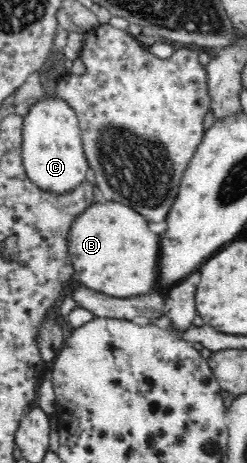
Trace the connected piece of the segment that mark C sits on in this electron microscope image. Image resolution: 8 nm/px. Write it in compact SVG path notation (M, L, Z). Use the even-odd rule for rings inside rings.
M45 95L23 116L22 164L38 191L63 195L90 178L89 162L84 153L82 131L78 123L74 109L55 95Z

